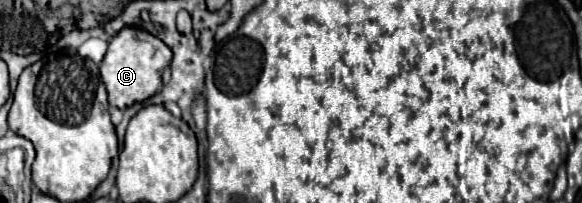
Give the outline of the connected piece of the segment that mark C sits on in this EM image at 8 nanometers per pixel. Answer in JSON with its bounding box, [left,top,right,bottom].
[99,25,171,109]

